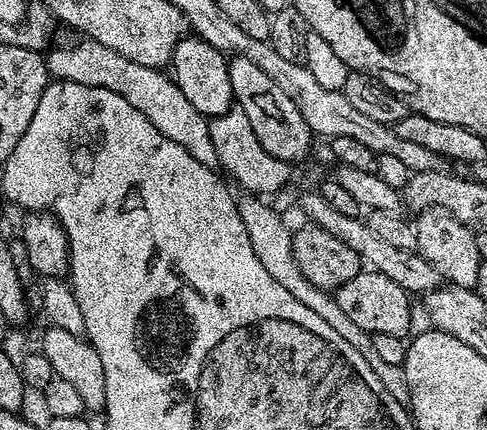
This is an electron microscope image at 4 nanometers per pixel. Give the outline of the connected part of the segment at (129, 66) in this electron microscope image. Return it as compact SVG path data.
M69 36L73 37L48 50L50 78L70 85L103 87L105 92L119 95L139 117L145 118L154 133L160 133L164 140L175 143L196 164L210 167L218 164L215 143L211 141L209 130L210 118L191 107L187 95L179 91L176 81L168 72L143 67L143 63L135 63L135 59L127 59L127 55L119 55L119 51L111 51L111 47L103 47L103 43L92 41L87 36Z

